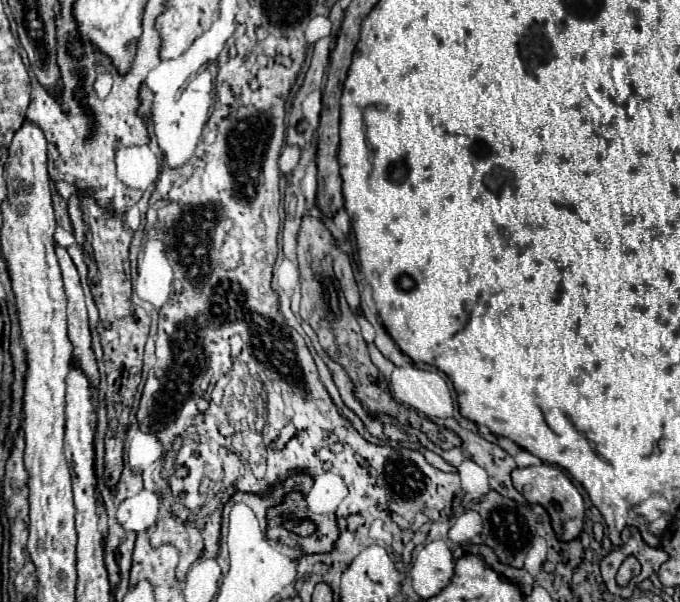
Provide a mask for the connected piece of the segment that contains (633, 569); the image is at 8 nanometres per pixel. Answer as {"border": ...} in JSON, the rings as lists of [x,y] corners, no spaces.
{"border":[[[629,556],[623,564],[621,564],[621,568],[619,568],[619,572],[617,572],[617,582],[621,584],[621,586],[625,586],[633,576],[637,576],[641,572],[641,566],[638,566],[638,560],[633,558],[633,556]]]}

